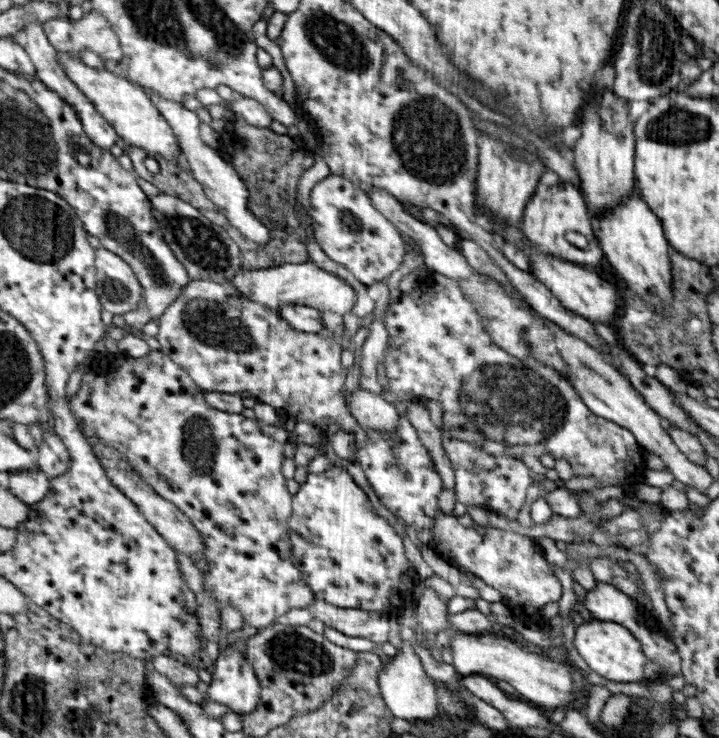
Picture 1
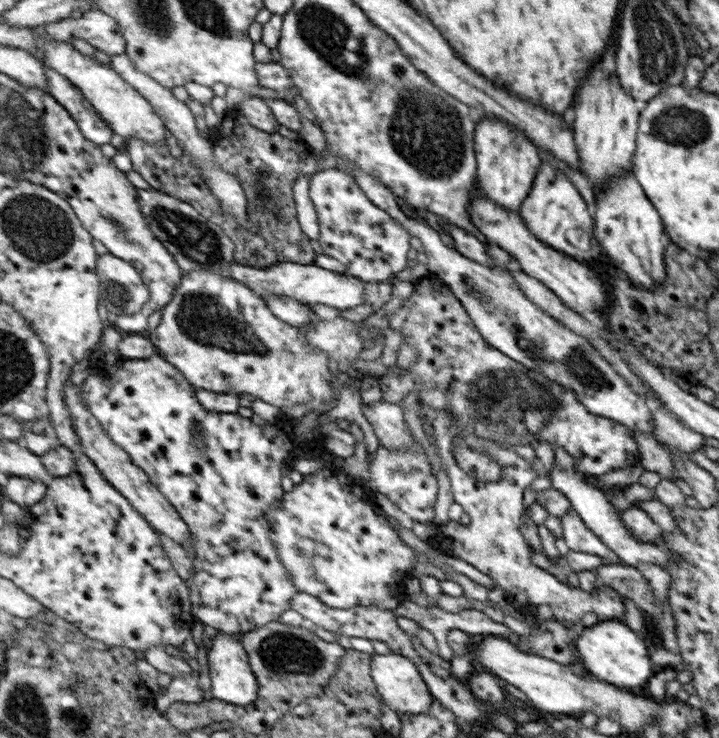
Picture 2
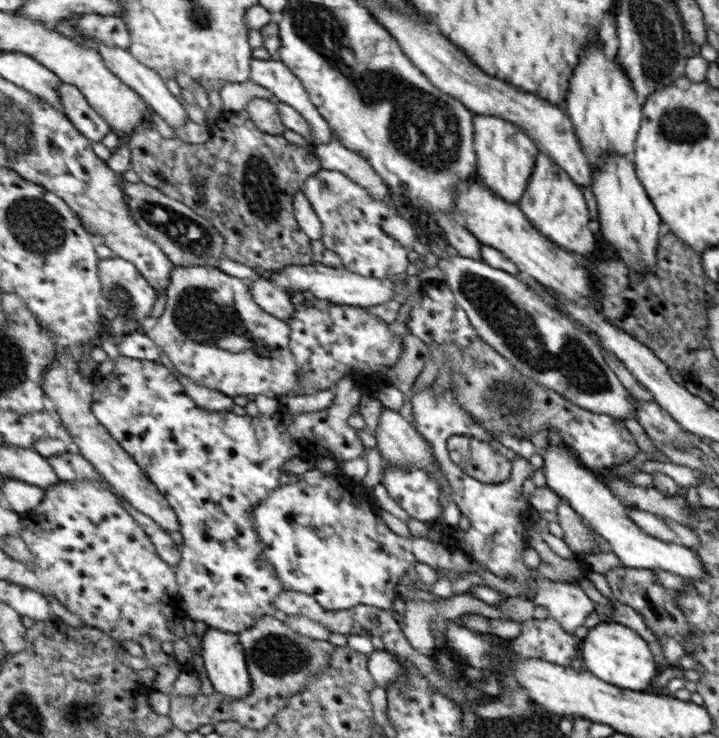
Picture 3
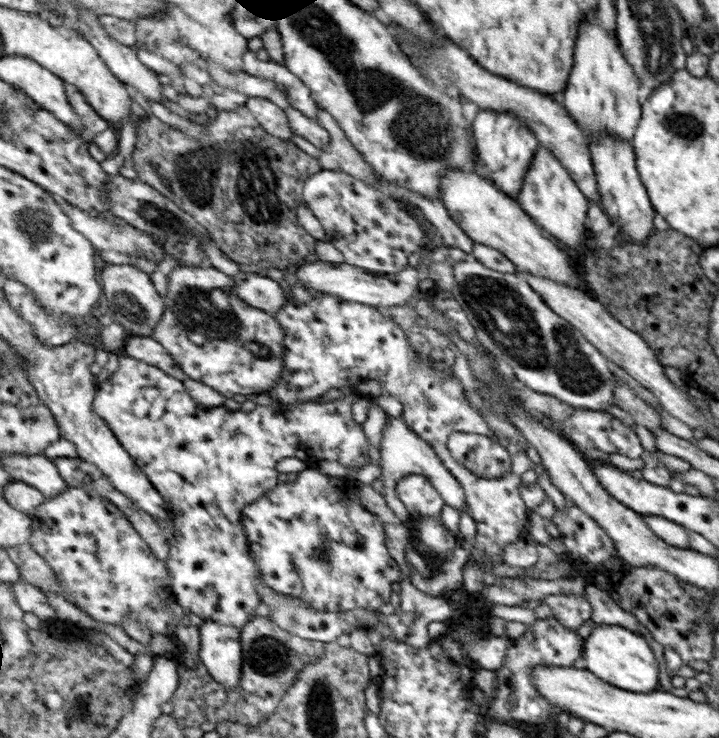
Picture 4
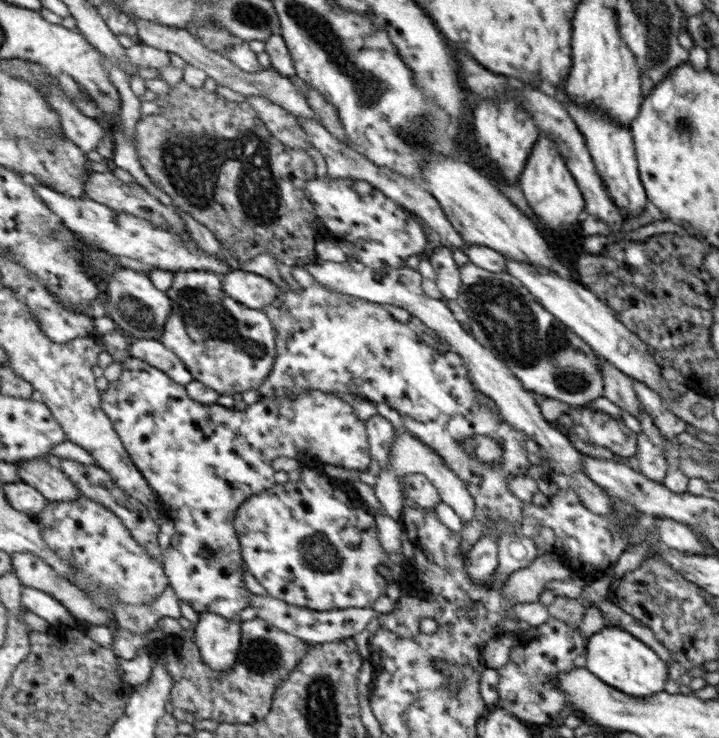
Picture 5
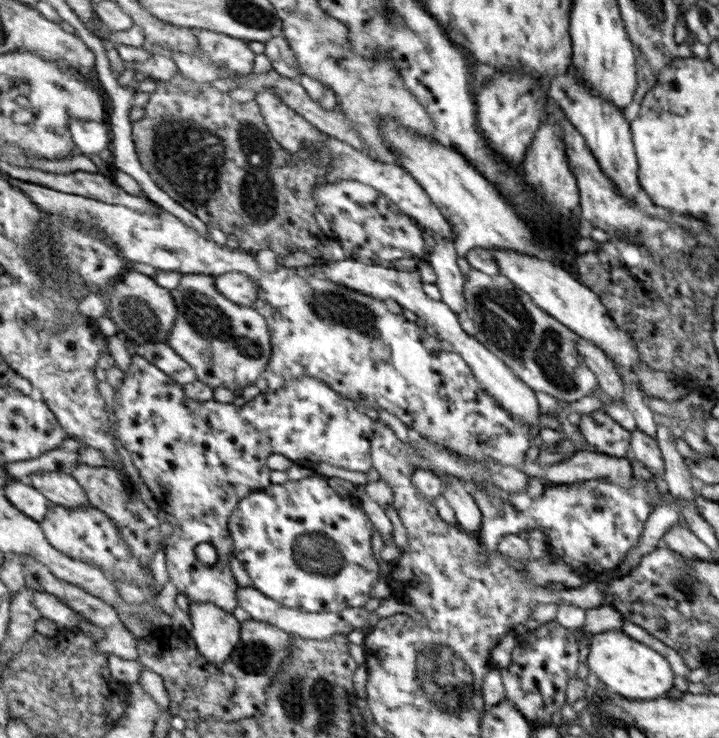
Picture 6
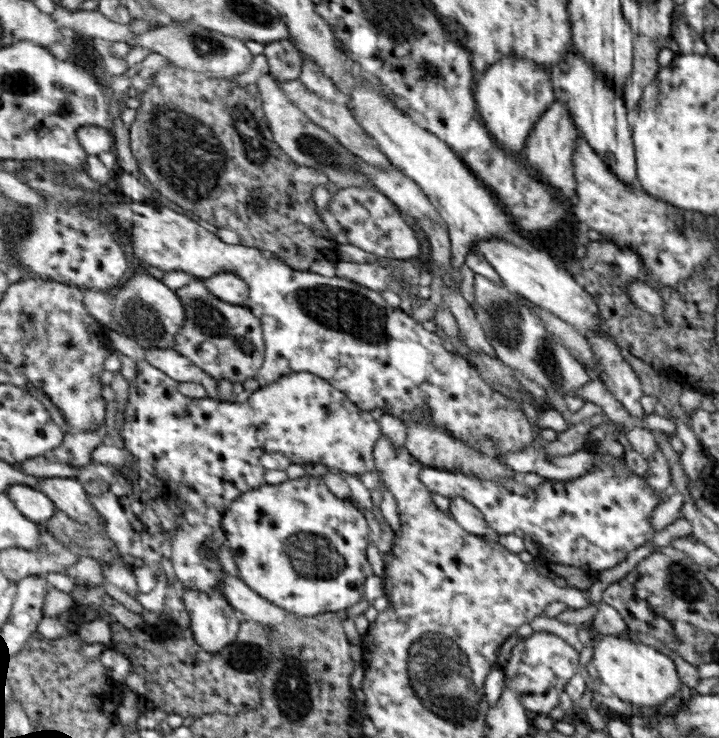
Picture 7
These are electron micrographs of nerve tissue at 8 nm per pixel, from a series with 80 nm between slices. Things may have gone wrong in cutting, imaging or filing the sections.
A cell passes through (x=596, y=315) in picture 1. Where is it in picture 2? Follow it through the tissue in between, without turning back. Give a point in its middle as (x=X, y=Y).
(x=578, y=289)

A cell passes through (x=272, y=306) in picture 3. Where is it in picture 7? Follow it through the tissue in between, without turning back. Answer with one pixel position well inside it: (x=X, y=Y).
(x=229, y=287)

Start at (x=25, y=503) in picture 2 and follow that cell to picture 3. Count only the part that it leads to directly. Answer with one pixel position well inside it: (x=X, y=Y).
(x=22, y=496)

